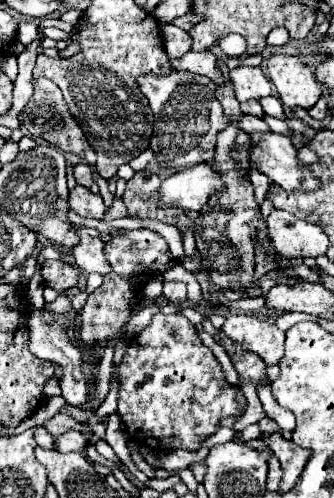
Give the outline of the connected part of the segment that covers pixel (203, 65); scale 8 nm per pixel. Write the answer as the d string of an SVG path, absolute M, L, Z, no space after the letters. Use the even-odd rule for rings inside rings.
M191 50L185 56L181 56L179 60L175 60L173 68L175 70L185 70L185 72L191 72L191 74L207 76L217 86L225 84L225 76L217 68L217 56L213 52L209 52L209 50L205 50L205 52L193 52Z

